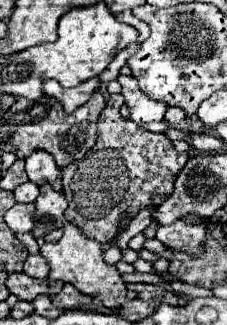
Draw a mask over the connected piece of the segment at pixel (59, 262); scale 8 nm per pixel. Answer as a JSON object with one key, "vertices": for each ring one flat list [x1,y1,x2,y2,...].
{"vertices":[[65,223,63,225,63,237,59,241,55,241,55,243,41,245,39,253,49,263,49,279,71,283,81,293,91,295,91,297,99,297,101,303,105,307,109,307,109,309,117,309,117,307,121,307,121,303,127,303,129,297,133,297,131,291,127,291,117,267,105,263,105,259,103,259,103,245,99,241,89,239,73,223]]}

